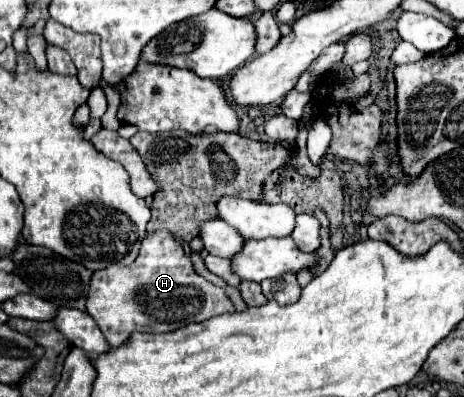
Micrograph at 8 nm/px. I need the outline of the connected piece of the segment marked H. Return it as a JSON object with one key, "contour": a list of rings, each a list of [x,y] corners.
{"contour":[[[160,229],[144,237],[140,253],[130,267],[108,265],[106,269],[94,271],[86,311],[100,327],[104,339],[116,347],[134,331],[174,331],[188,323],[200,323],[214,315],[232,313],[234,307],[224,289],[198,275],[182,245],[170,233]]]}

